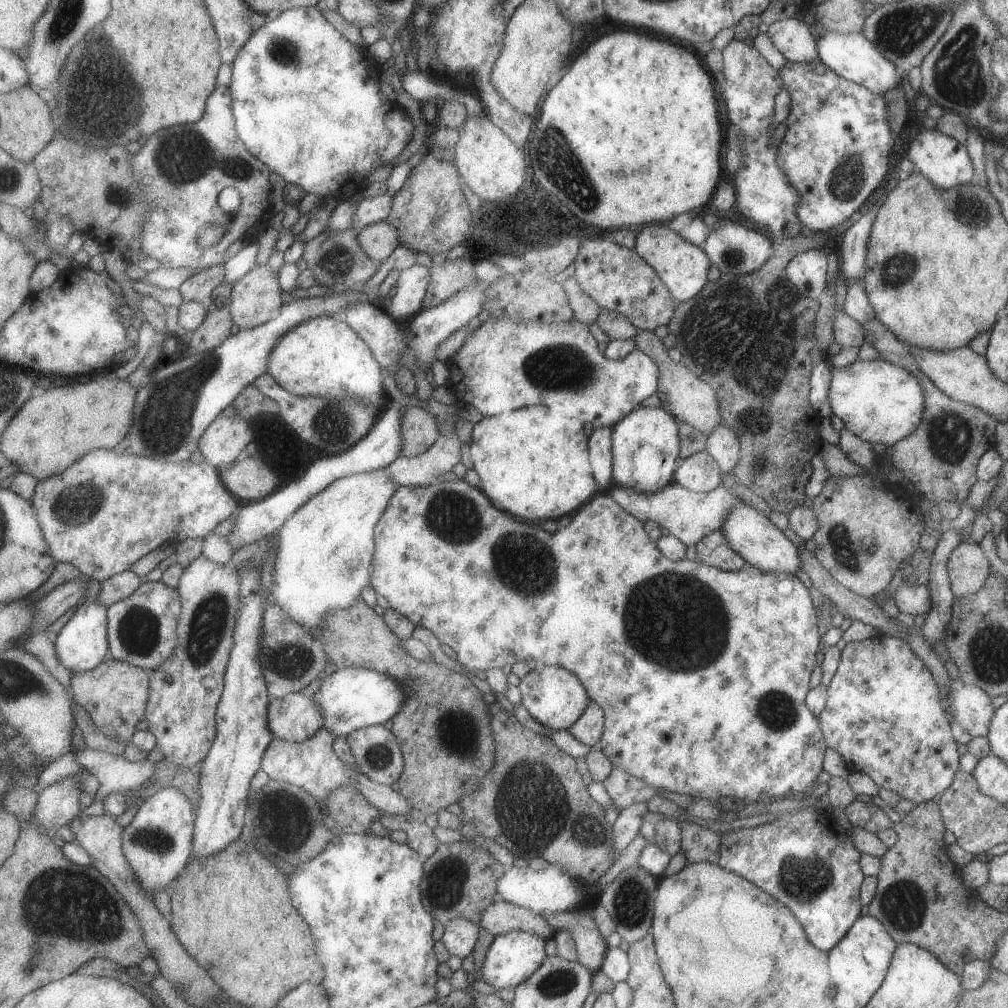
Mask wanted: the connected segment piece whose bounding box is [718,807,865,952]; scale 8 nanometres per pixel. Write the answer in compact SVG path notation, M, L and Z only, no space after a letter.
M812 807L782 811L776 813L769 823L721 833L718 865L723 870L742 876L785 904L801 922L809 942L815 948L827 952L845 936L849 927L860 916L860 884L865 875L859 864L861 853L853 846L847 831L837 823L838 830L831 824L821 824L822 813L823 811L813 810Z

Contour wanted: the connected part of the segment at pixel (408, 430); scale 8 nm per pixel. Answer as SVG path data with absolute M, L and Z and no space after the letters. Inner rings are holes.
M421 407L405 409L401 421L401 455L416 457L427 452L440 437L437 421L439 423L438 418L435 420L435 415Z

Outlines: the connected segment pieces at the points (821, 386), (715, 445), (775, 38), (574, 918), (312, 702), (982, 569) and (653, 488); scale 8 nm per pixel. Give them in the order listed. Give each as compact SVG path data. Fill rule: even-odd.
M828 359L819 360L810 372L808 401L820 417L830 417L830 406L826 397L830 379Z
M721 422L707 434L704 450L717 463L722 478L724 474L733 472L739 460L740 442L737 435Z
M793 17L771 23L766 34L786 61L798 63L819 60L816 35L809 31L803 20Z
M585 906L576 911L561 911L554 913L547 913L543 915L547 922L554 928L555 932L561 930L570 930L574 936L575 942L578 946L579 960L584 967L587 967L590 971L596 972L602 965L602 960L605 951L608 949L605 944L604 938L599 934L598 928L595 926L593 919L590 916L589 909Z
M300 692L272 699L269 722L275 739L300 743L308 741L324 727L324 714L314 696Z
M961 541L949 553L946 569L955 599L977 592L989 576L989 562L977 543Z
M637 406L612 426L612 478L618 485L654 493L673 482L680 449L676 421L672 413L662 407Z

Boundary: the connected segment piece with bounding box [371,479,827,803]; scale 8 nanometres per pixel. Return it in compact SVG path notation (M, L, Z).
M458 479L458 481L441 480L435 482L433 485L417 484L415 486L401 486L396 492L396 496L389 503L389 508L386 510L384 517L377 523L376 541L371 579L371 585L375 592L388 599L388 602L397 612L408 616L416 626L433 630L443 644L449 644L451 648L455 648L457 654L459 654L456 655L455 659L460 662L470 675L478 677L486 670L489 670L489 668L497 668L497 666L503 668L507 664L511 664L513 667L519 661L529 660L535 660L545 665L565 667L577 674L588 693L588 698L596 702L604 711L604 734L599 740L598 747L602 749L603 754L609 759L613 767L620 768L636 779L645 781L649 786L660 790L660 792L669 790L669 792L677 792L677 794L689 794L694 799L709 799L712 801L725 796L735 796L745 800L753 800L753 802L765 803L768 798L779 798L779 796L786 796L788 798L791 794L795 794L795 792L803 792L804 795L808 795L809 791L807 788L813 783L817 785L816 776L822 770L821 761L823 760L823 752L827 746L818 725L818 718L814 714L811 714L811 711L805 704L804 698L809 690L809 676L811 676L813 668L815 668L815 654L817 654L817 648L819 648L818 612L816 610L817 603L811 601L809 591L807 591L808 588L795 575L791 573L762 571L751 565L743 566L738 571L722 571L703 564L699 560L690 561L685 559L673 562L665 558L664 554L661 554L661 551L657 548L656 541L645 532L643 523L632 514L629 514L611 494L599 494L597 492L595 496L581 505L581 508L567 528L560 528L559 532L555 531L555 534L551 534L541 528L541 523L530 523L517 518L514 514L509 514L506 510L501 510L493 504L493 501L483 489L471 486L464 479Z

